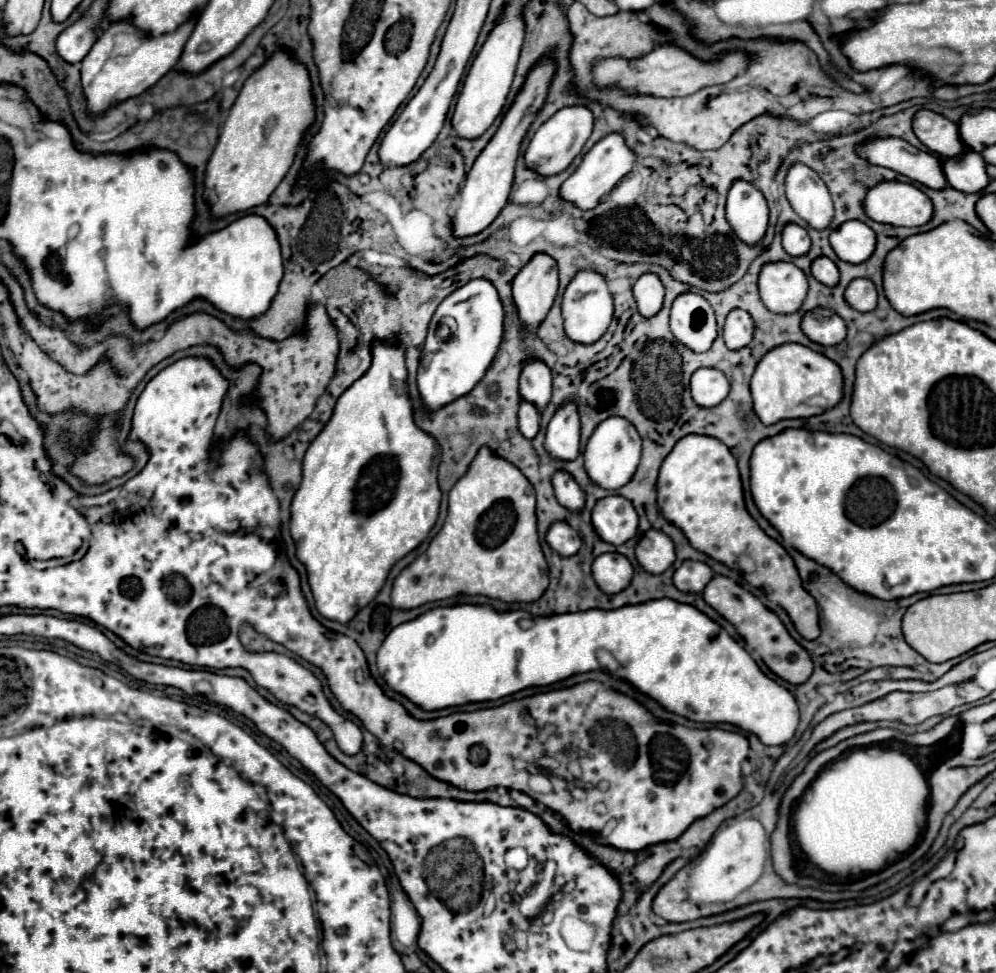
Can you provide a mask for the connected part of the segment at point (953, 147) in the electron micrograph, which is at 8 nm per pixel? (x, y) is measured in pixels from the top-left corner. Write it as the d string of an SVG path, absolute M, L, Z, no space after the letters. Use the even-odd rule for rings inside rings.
M922 109L916 113L914 133L930 151L934 151L942 157L948 157L948 159L972 151L960 139L958 123L954 123L934 111L928 111L928 109Z

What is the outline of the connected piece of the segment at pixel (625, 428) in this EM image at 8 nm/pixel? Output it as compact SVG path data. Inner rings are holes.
M610 417L606 421L602 421L602 425L598 425L598 429L594 429L592 437L588 439L588 445L584 449L584 469L588 473L588 477L600 485L602 489L620 489L624 487L632 475L636 473L636 467L640 463L640 435L636 431L636 427L622 419L622 417Z

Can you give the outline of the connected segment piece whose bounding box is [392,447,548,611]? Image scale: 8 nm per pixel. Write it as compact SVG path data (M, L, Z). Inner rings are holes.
M482 447L468 473L450 489L448 517L444 527L430 541L428 551L394 579L392 605L406 611L454 595L484 595L504 603L532 603L540 599L548 587L548 565L540 549L534 509L536 495L522 471L502 457L496 457L488 447Z

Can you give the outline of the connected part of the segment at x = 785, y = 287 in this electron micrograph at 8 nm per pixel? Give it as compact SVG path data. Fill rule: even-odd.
M768 263L760 271L760 299L772 311L780 315L796 313L808 293L808 279L794 263Z

